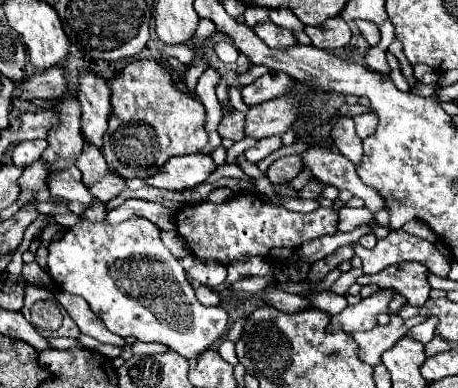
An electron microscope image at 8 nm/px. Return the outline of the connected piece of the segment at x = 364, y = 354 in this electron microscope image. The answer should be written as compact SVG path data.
M390 315L388 325L376 325L372 331L366 331L366 333L352 333L352 339L358 343L358 357L372 367L378 365L384 351L388 351L398 339L402 339L408 333L408 329L425 320L425 317L416 316L410 321L402 321Z

